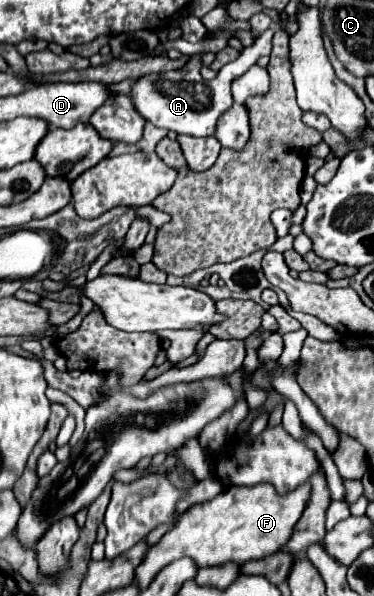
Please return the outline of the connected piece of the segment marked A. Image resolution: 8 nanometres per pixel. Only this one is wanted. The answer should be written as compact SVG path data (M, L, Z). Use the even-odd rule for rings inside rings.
M272 28L262 32L260 38L256 38L256 42L250 48L244 48L244 52L234 62L226 64L214 80L204 80L200 76L200 68L202 68L200 56L194 56L182 70L140 76L132 84L132 90L130 90L130 98L132 98L134 108L138 108L138 114L146 122L152 122L158 128L166 128L166 130L172 130L178 134L188 134L188 136L212 136L214 128L216 128L216 120L232 106L230 82L234 78L242 76L250 66L254 66L260 56L270 54L272 36L274 36ZM202 96L206 96L206 100L202 100Z

